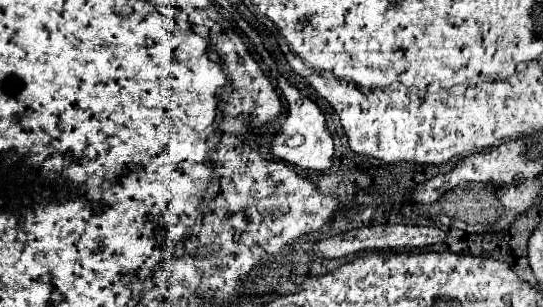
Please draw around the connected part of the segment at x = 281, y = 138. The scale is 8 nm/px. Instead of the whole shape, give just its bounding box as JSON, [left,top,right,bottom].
[269,73,333,171]

